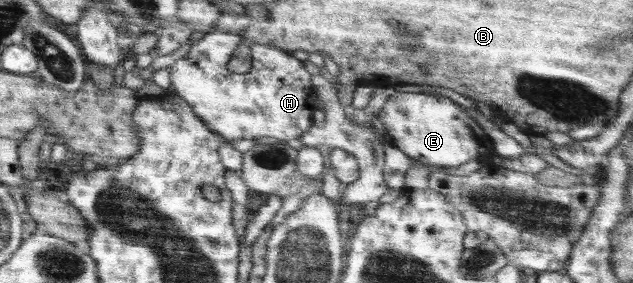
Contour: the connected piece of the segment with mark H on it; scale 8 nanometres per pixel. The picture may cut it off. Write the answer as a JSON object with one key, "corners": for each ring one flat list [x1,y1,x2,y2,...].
{"corners":[[240,32,206,33,196,44,192,45,186,56,168,66,171,87,179,97,189,103,196,115,203,118,208,128,222,136,221,143,230,145,231,142,237,140,256,141,263,136,271,136,286,142,298,139,311,127,312,113,317,102,317,93,310,82,311,74,291,52,276,48,276,46,258,43,250,46,252,65,249,72,241,74,230,72,227,69,228,62,234,50,240,46,240,42,242,42]]}

